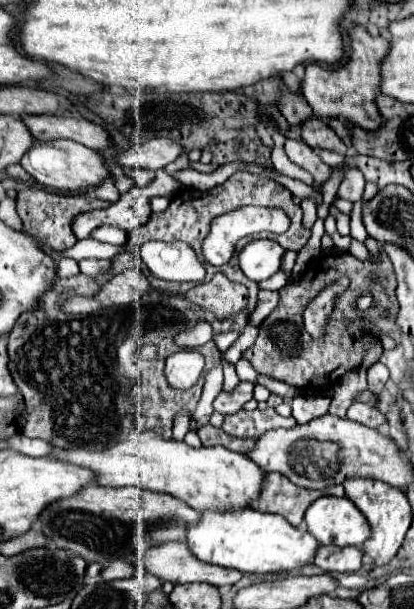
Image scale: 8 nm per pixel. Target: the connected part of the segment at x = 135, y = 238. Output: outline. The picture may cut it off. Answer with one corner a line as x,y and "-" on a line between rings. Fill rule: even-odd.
235,172
227,182
201,192
201,190
193,190
193,188
185,188
181,190
169,204
169,208
161,214
151,214
149,222
145,226
141,226
135,230
128,232
128,240
125,245
126,251
130,252
134,247
140,246
148,240
159,240
165,242
173,242
173,240
183,240
191,246
201,246
205,234
209,232
209,224
213,218
229,212
229,210
237,210
241,206
249,206
249,204
267,204
271,208
283,208
285,214
291,220
289,230
281,236
277,236
277,241
286,250
299,251
309,240
311,230
303,228
302,216
303,212
299,206
295,206
289,190
281,184
277,184
271,178
259,176
259,174
249,174
249,172

